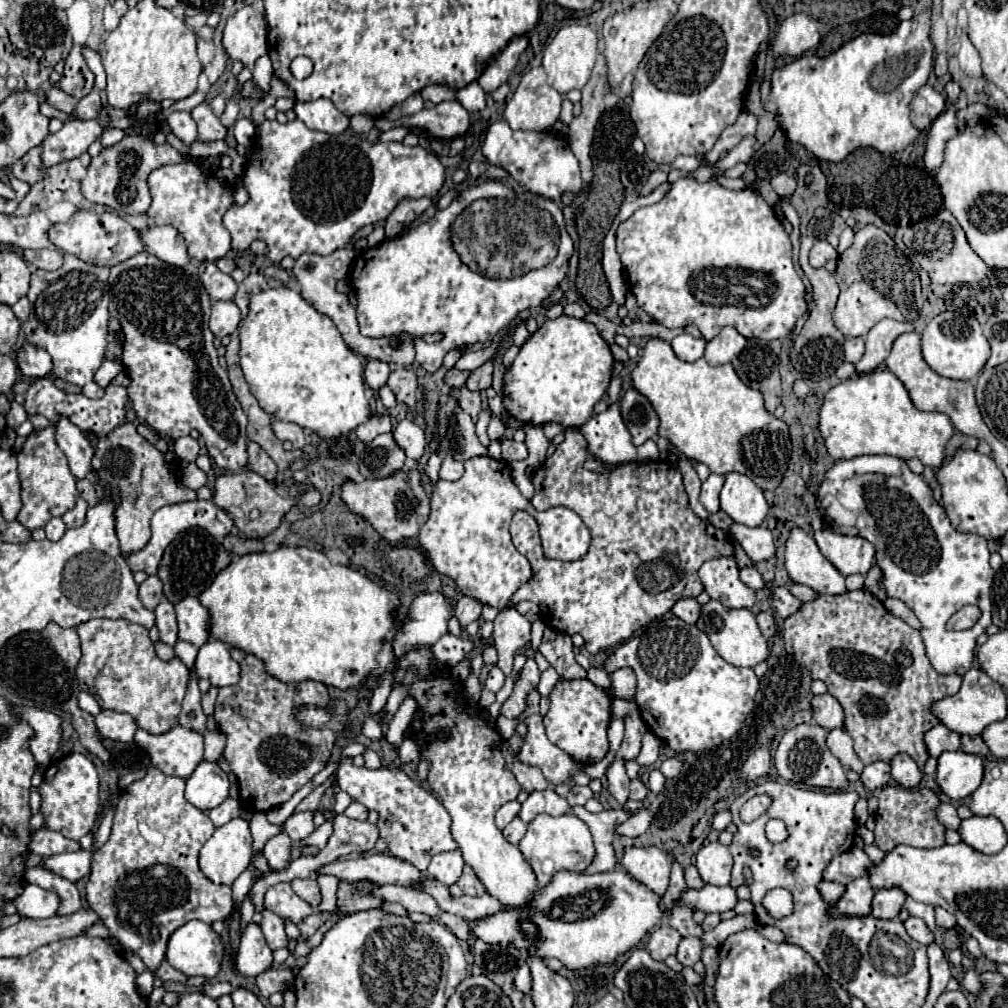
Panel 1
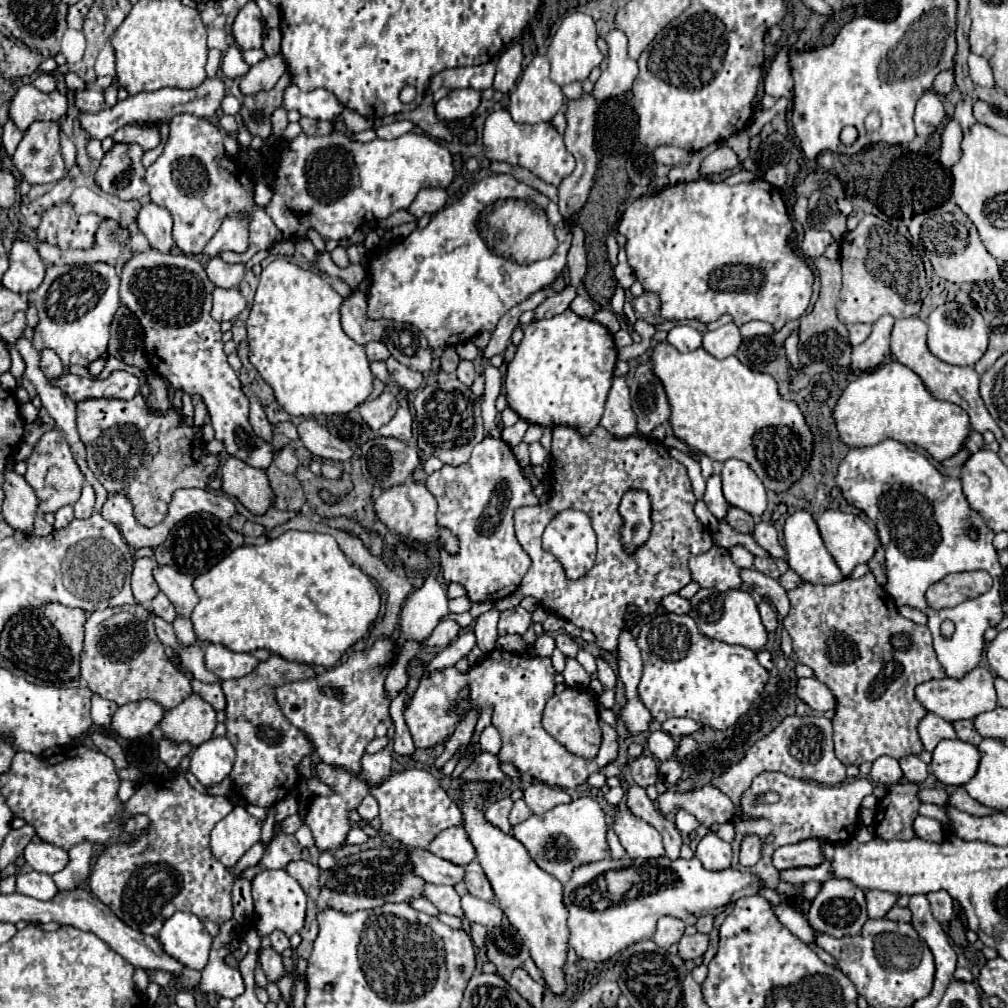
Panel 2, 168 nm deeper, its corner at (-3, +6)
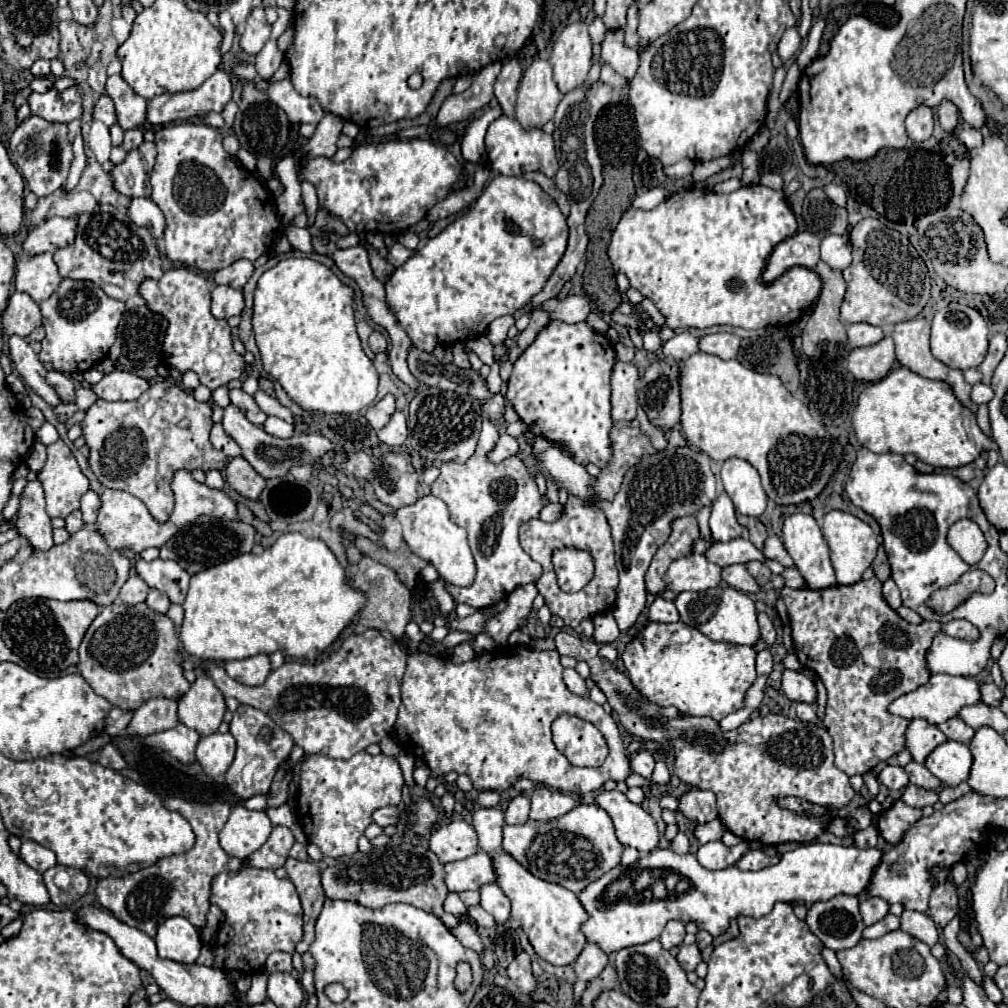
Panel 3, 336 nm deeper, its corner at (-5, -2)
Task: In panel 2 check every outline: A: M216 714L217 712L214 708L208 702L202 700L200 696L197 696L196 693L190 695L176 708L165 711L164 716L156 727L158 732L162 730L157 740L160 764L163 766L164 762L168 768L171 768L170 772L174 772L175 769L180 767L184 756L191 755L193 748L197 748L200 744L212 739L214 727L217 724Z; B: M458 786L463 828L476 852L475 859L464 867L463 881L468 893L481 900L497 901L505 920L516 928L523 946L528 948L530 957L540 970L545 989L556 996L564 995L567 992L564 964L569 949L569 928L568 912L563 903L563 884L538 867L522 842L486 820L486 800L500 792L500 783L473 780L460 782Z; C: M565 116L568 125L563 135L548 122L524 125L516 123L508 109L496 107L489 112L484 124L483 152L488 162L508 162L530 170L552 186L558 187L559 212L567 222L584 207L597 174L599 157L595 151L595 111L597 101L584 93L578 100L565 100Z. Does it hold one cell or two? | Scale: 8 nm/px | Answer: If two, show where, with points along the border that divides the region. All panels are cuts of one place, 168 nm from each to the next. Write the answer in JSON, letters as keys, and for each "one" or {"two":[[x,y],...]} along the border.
{"A":{"two":[[159,738],[163,737],[176,743],[186,742],[193,747]]},"B":{"two":[[475,858],[489,882],[495,900]]},"C":{"two":[[563,135],[562,139],[565,148],[574,158],[575,166],[559,186]]}}

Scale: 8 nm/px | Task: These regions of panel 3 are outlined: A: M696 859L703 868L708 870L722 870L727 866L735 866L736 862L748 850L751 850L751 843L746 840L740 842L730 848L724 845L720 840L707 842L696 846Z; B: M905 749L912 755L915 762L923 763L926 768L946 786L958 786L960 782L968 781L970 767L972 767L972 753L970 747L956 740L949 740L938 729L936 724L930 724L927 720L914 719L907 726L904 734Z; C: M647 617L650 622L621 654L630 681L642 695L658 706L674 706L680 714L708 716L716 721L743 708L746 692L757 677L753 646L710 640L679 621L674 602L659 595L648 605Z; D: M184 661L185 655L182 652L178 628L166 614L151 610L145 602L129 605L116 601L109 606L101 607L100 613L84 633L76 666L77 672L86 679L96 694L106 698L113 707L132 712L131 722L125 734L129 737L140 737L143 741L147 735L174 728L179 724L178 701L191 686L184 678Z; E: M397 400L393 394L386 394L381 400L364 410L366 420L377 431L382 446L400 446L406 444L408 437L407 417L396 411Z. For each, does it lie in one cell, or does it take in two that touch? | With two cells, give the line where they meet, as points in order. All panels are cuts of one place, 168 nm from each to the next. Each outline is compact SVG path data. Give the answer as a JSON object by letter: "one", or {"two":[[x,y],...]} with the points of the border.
{"A":"one","B":{"two":[[948,740],[946,739],[940,743],[925,758],[923,763]]},"C":{"two":[[650,621],[665,622],[679,621]]},"D":{"two":[[177,701],[170,697],[150,697],[131,711]]},"E":{"two":[[395,410],[385,424],[376,430]]}}

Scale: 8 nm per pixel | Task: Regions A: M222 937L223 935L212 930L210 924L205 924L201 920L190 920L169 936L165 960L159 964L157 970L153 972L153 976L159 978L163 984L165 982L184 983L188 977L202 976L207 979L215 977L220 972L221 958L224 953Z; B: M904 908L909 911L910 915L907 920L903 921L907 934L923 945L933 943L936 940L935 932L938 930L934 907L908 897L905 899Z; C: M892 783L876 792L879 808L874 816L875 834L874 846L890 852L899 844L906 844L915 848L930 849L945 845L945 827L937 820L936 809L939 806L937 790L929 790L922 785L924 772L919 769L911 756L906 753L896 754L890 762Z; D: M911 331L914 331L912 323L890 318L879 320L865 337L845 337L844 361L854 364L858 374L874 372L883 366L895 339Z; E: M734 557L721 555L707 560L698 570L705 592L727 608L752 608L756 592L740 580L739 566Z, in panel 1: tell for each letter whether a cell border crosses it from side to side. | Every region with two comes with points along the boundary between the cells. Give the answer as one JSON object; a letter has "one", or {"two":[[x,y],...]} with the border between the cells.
{"A":{"two":[[164,960],[176,969],[187,977]]},"B":{"two":[[910,915],[919,917],[934,932]]},"C":{"two":[[893,782],[902,787],[921,785]]},"D":{"two":[[864,337],[864,350],[855,364]]},"E":"one"}

